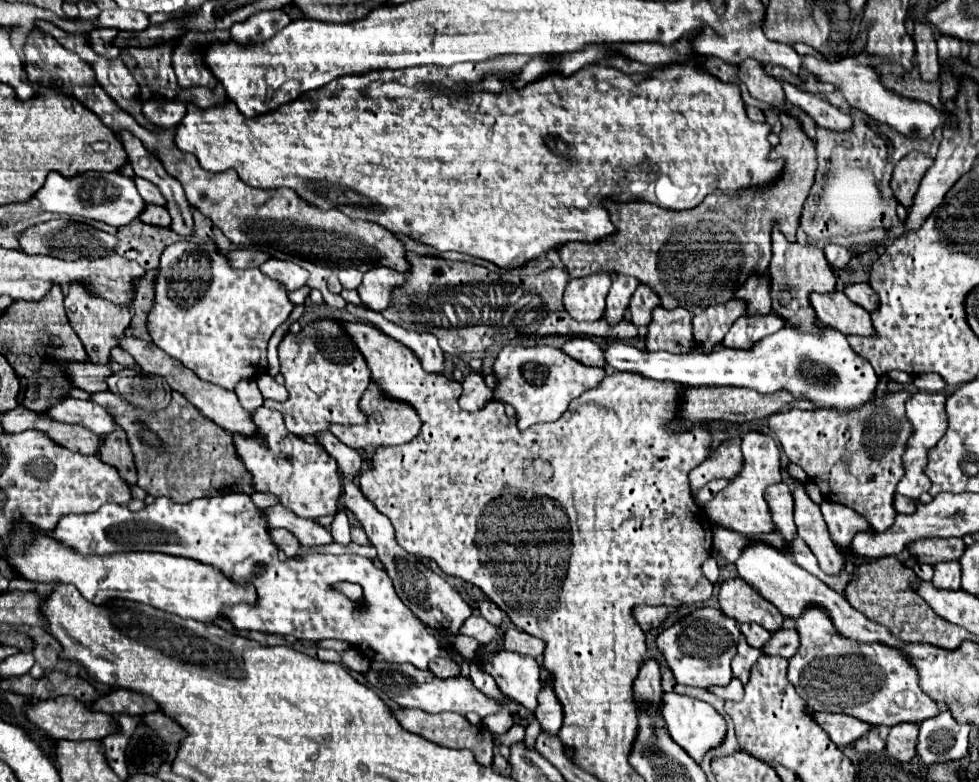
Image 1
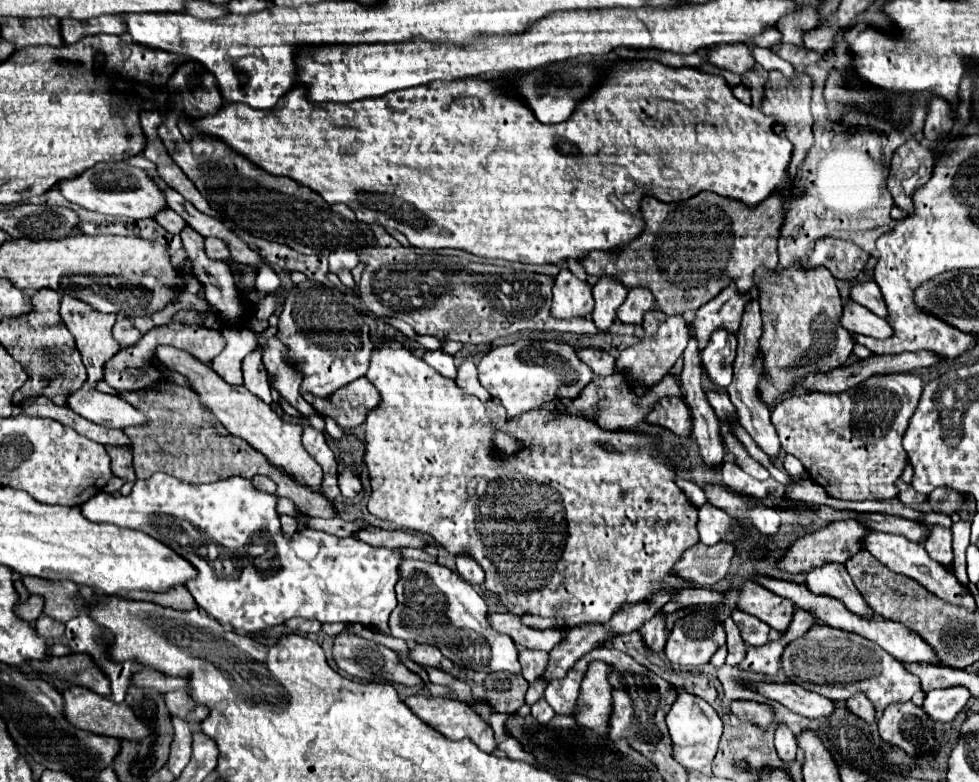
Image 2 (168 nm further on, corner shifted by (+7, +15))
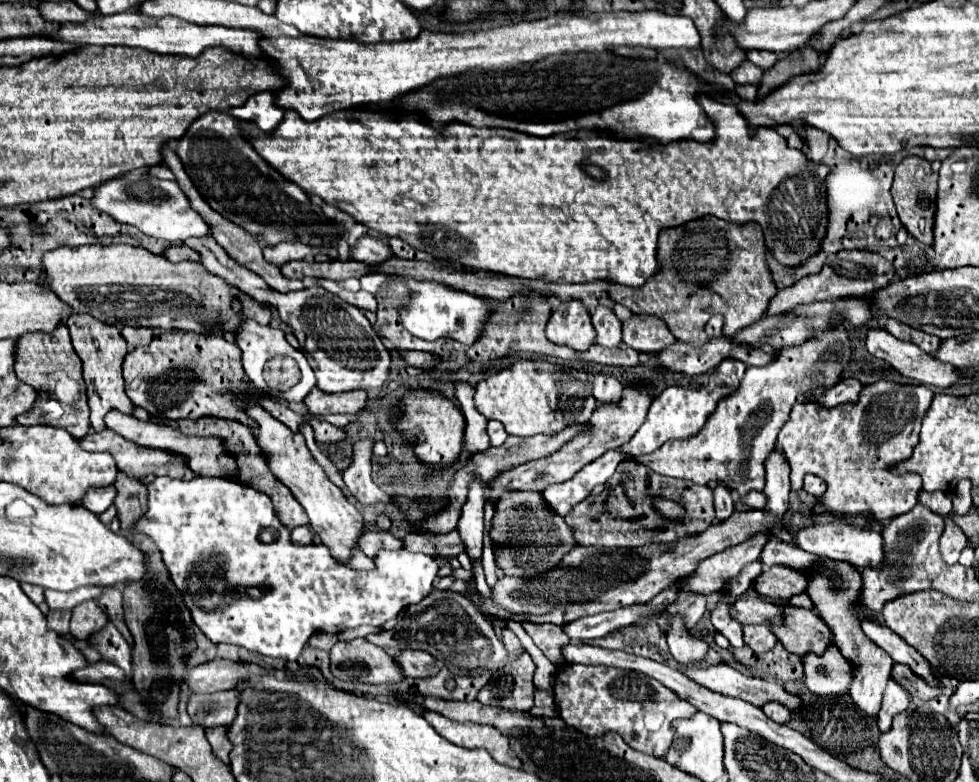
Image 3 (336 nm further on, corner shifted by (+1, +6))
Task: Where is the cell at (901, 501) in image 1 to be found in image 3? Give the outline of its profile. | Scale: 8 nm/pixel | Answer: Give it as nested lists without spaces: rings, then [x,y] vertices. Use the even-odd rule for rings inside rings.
[[[921,491],[919,503],[927,505],[931,511],[935,511],[935,513],[939,513],[939,515],[951,515],[951,513],[953,513],[951,495],[945,493],[945,491],[935,491],[935,493],[925,493],[925,491]]]

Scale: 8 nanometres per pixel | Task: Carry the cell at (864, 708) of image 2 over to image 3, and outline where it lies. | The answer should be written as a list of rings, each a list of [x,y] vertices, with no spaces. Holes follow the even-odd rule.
[[[773,537],[765,545],[765,549],[761,553],[761,563],[765,567],[785,565],[785,567],[791,567],[791,569],[795,569],[795,571],[799,571],[807,577],[805,593],[811,597],[815,613],[831,629],[831,633],[835,635],[835,645],[839,647],[845,661],[849,661],[851,667],[853,667],[853,681],[851,681],[851,689],[849,689],[849,695],[851,695],[853,703],[859,709],[863,709],[867,715],[877,715],[877,711],[881,707],[883,689],[885,689],[885,685],[889,681],[889,675],[891,675],[893,661],[861,629],[863,621],[869,619],[869,621],[879,623],[881,617],[867,613],[863,609],[863,605],[859,603],[863,581],[861,581],[861,573],[857,571],[857,567],[851,565],[849,561],[817,557],[817,555],[807,553],[807,551],[803,551],[803,549],[791,545],[791,543],[781,543],[777,537]],[[817,565],[821,565],[821,569],[817,569]]]

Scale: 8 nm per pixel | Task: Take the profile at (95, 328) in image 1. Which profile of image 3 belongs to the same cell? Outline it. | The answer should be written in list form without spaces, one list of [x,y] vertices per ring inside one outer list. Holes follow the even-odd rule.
[[[75,315],[71,317],[71,321],[67,321],[67,329],[71,333],[71,341],[75,347],[75,353],[81,357],[83,361],[83,379],[85,379],[85,393],[89,397],[89,409],[91,409],[91,425],[93,431],[99,433],[105,427],[103,417],[117,409],[125,415],[131,415],[135,405],[131,403],[131,399],[125,395],[123,391],[123,375],[121,375],[121,363],[127,355],[127,343],[121,337],[117,327],[111,327],[91,315]]]

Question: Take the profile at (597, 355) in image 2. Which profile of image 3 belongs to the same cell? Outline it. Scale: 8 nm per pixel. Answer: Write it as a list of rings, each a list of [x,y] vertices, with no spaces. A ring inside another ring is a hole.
[[[595,375],[593,381],[593,397],[597,399],[597,403],[619,403],[621,401],[621,391],[623,385],[609,375]]]

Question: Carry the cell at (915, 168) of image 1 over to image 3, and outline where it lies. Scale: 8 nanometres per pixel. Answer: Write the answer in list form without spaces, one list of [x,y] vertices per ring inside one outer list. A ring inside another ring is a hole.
[[[905,157],[895,171],[895,181],[891,187],[895,199],[897,217],[911,237],[933,247],[933,221],[935,221],[935,199],[937,199],[937,173],[931,171],[931,163],[921,157]]]

